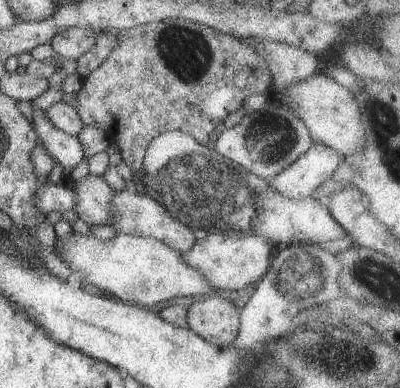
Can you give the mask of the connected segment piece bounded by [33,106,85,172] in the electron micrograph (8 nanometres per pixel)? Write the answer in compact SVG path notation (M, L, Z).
M39 107L33 108L33 128L44 150L70 172L85 156L85 148L76 135L57 129Z

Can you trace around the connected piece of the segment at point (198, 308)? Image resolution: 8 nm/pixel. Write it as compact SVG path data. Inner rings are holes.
M210 294L192 303L187 311L187 328L218 348L227 347L238 336L240 313L232 300Z

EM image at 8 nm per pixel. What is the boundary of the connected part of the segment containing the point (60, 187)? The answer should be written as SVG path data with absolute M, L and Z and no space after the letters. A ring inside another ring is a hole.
M63 183L46 184L32 195L31 203L45 214L73 210L76 204L76 193L73 189L66 188Z

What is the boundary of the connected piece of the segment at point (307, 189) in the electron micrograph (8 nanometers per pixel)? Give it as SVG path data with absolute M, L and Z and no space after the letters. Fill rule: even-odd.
M313 143L289 167L270 179L269 185L285 197L310 197L316 188L332 177L343 160L333 148L322 143Z

